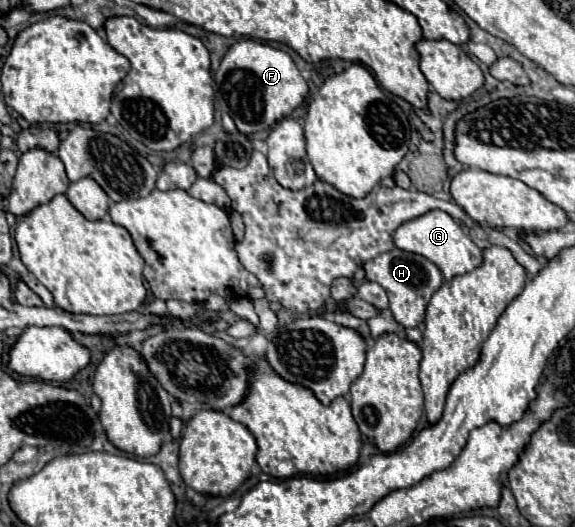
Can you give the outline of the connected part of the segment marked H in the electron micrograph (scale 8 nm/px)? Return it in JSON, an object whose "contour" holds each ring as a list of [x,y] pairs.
{"contour":[[[398,248],[390,250],[390,252],[384,252],[382,256],[366,262],[364,270],[366,270],[368,280],[378,282],[386,290],[386,294],[390,298],[390,310],[392,310],[394,318],[404,328],[414,328],[414,326],[420,326],[424,322],[426,304],[432,298],[432,294],[444,282],[444,276],[434,262],[430,262],[428,258],[424,258],[420,254],[404,252],[404,250],[398,250]]]}

